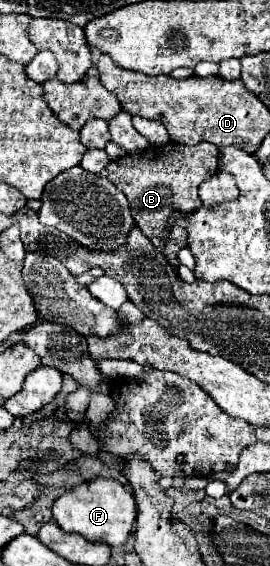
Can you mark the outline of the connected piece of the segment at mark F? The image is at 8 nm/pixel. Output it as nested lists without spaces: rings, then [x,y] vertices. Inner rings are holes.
[[[93,478],[81,486],[71,488],[53,502],[53,518],[61,530],[83,534],[87,540],[103,540],[109,546],[121,546],[127,540],[129,532],[133,530],[135,516],[137,506],[133,494],[113,478]]]

